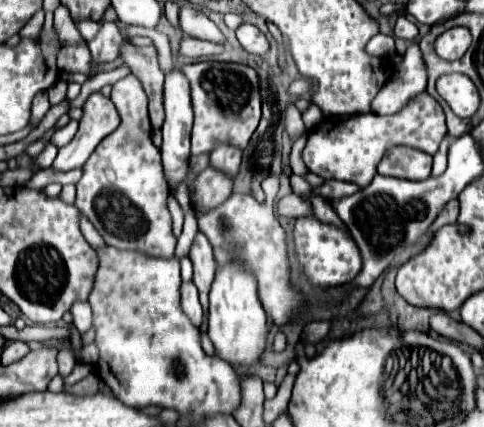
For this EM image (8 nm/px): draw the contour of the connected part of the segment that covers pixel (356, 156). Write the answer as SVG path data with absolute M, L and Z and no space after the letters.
M426 92L414 98L404 110L392 116L378 114L354 114L354 116L326 116L316 124L310 134L302 158L310 172L330 180L352 182L360 188L366 188L374 174L382 154L392 146L412 146L420 148L426 154L434 154L446 136L446 122L442 106Z

